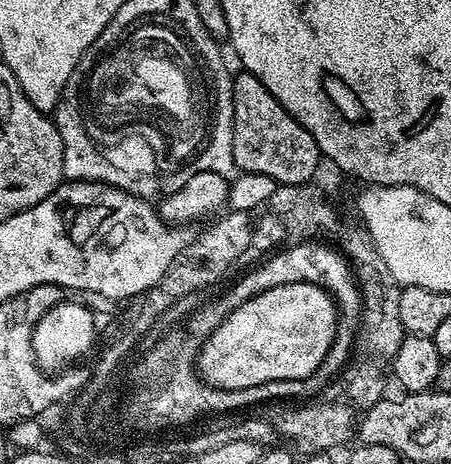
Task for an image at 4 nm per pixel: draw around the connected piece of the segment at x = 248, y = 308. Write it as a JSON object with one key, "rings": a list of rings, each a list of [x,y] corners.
{"rings":[[[310,282],[287,283],[263,291],[242,304],[206,339],[198,356],[198,373],[217,389],[242,389],[267,381],[300,380],[315,374],[324,356],[331,351],[336,333],[336,302],[327,290]]]}

